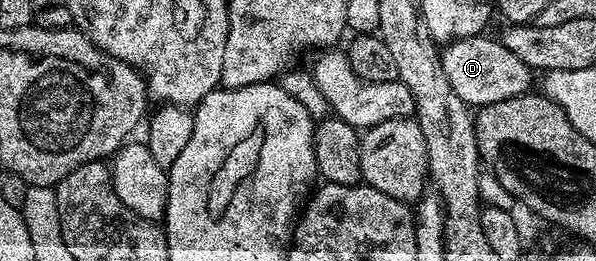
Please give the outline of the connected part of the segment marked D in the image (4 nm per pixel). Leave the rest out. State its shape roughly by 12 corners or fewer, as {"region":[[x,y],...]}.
{"region":[[488,35],[453,40],[442,72],[470,107],[527,94],[533,70]]}

